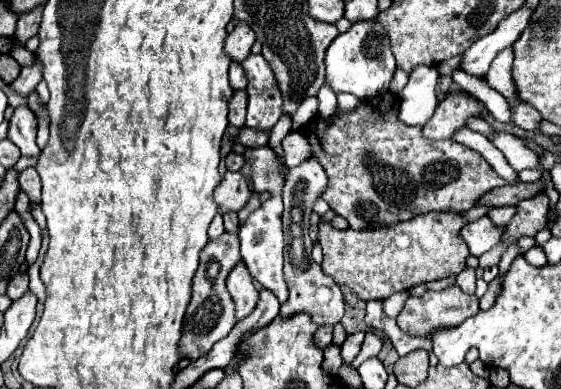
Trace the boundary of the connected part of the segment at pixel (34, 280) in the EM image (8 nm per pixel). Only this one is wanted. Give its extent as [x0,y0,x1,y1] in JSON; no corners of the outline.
[28,229,49,302]

